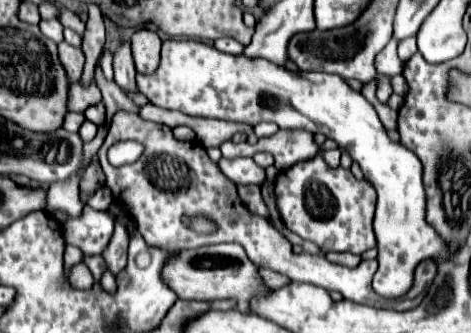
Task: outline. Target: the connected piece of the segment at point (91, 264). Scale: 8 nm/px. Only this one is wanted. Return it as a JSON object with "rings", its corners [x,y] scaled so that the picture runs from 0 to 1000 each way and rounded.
{"rings":[[[176,766],[176,790],[193,808],[193,820],[202,826],[202,844],[210,844],[214,820],[227,808],[227,802],[223,802],[223,784],[219,784],[214,766],[197,766],[197,772],[180,772],[180,766]]]}

